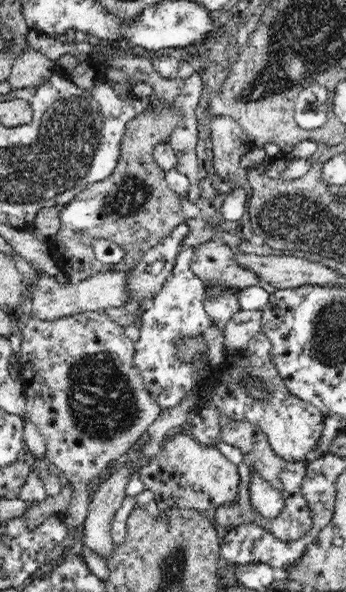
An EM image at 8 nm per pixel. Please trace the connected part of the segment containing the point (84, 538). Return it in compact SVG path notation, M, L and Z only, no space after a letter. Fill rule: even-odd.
M124 466L93 490L84 524L78 529L77 547L89 547L104 560L110 557L115 546L111 537L114 513L120 509L128 480L136 471L137 467Z

